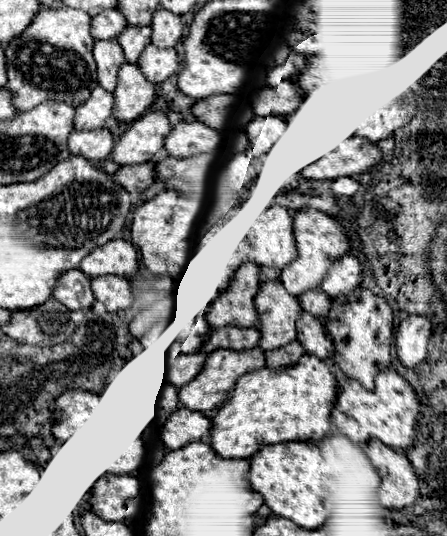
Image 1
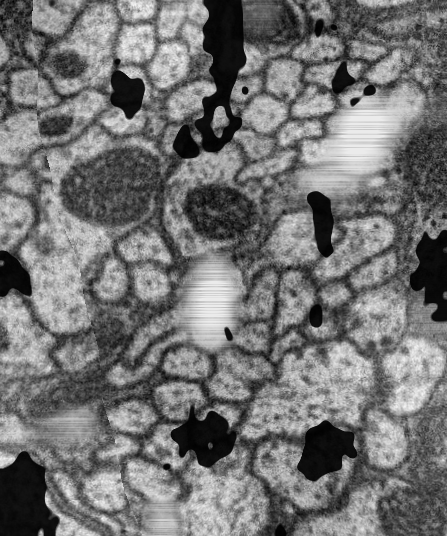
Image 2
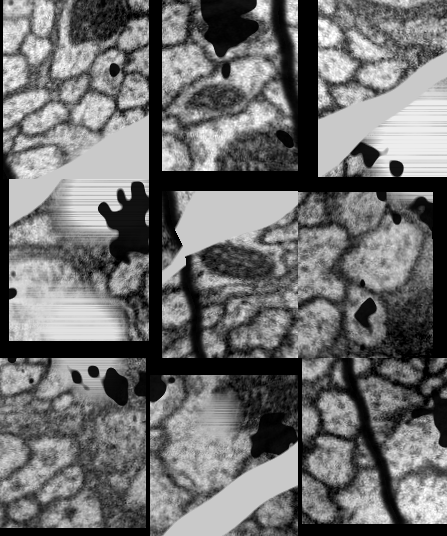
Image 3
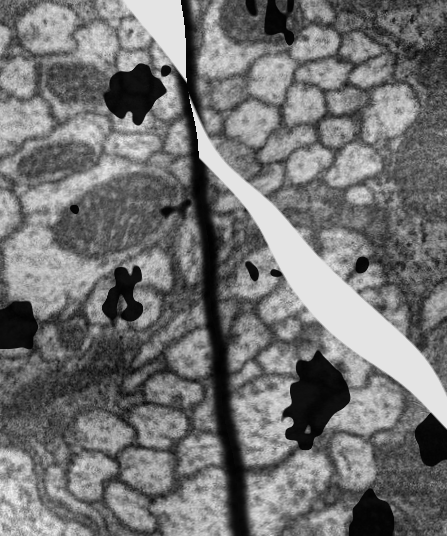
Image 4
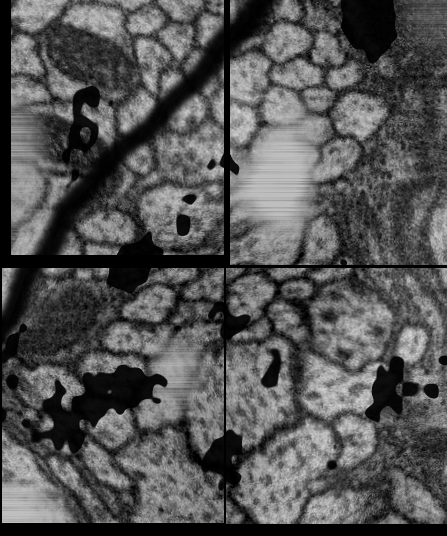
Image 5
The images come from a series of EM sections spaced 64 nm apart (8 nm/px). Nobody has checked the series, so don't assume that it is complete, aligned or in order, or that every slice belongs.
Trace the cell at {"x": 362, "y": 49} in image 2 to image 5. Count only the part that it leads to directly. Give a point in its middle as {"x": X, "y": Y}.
{"x": 327, "y": 53}

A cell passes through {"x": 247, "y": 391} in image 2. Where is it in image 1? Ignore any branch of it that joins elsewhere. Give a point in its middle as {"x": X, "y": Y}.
{"x": 205, "y": 394}

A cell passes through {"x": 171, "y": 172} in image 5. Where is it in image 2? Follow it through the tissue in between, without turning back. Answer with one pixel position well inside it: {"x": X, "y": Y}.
{"x": 255, "y": 147}

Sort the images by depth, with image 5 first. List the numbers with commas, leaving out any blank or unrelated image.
5, 1, 4, 3, 2

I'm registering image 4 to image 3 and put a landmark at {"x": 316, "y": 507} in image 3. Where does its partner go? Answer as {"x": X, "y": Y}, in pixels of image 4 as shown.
{"x": 143, "y": 518}

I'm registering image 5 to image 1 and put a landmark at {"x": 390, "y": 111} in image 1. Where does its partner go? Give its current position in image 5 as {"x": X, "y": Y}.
{"x": 379, "y": 112}

